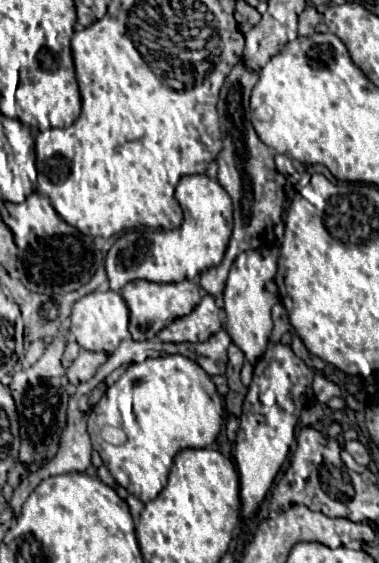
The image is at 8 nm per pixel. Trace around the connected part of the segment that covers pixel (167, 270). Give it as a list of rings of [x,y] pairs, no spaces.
[[[193,174],[193,176],[183,176],[175,188],[175,198],[183,208],[183,224],[177,232],[127,232],[125,236],[121,236],[109,250],[107,254],[107,276],[111,282],[113,290],[121,290],[127,282],[131,280],[149,280],[149,282],[179,282],[179,280],[195,280],[203,270],[217,266],[223,260],[227,242],[231,238],[231,228],[233,228],[233,206],[231,206],[231,198],[225,192],[225,188],[221,188],[221,184],[213,178],[209,178],[207,174]]]

